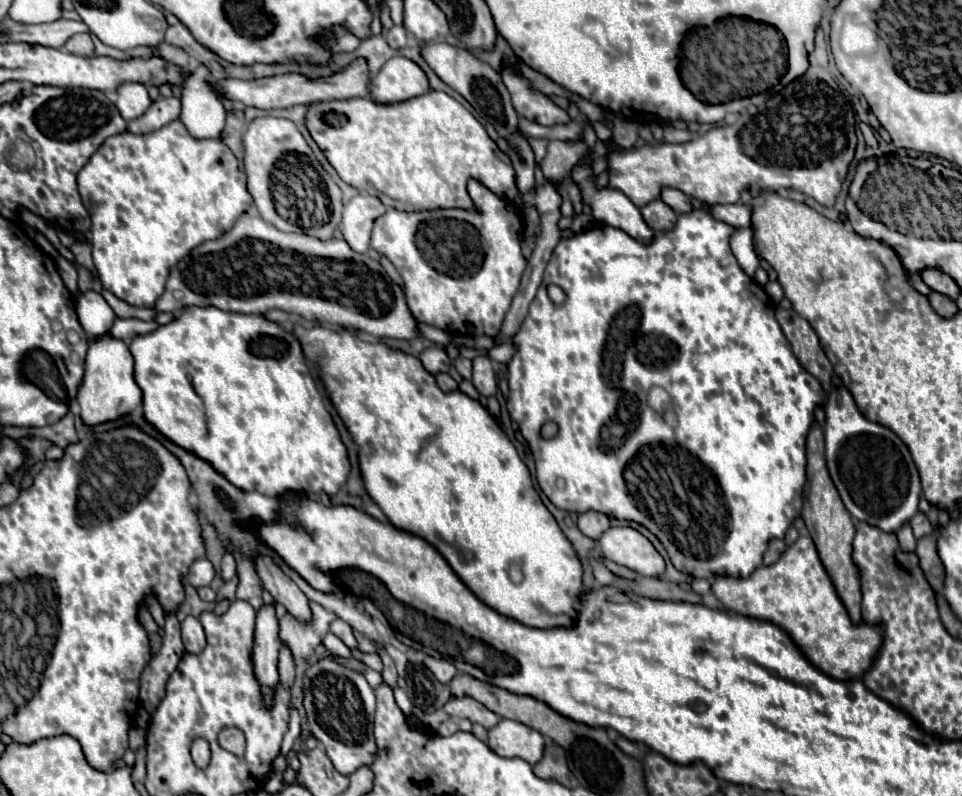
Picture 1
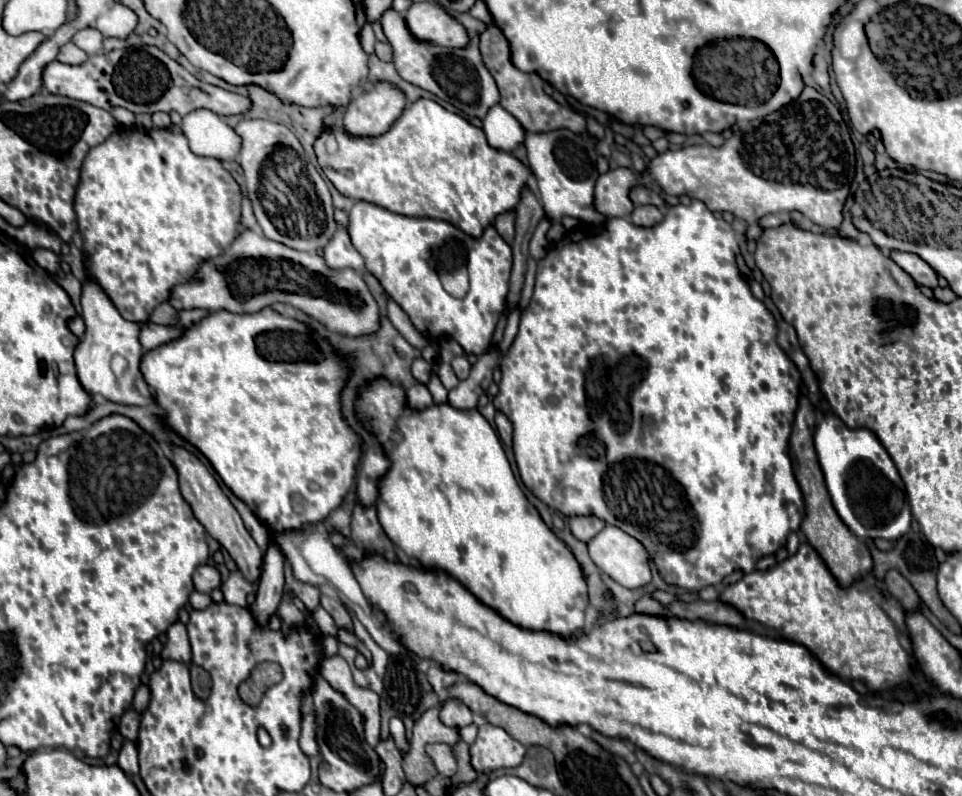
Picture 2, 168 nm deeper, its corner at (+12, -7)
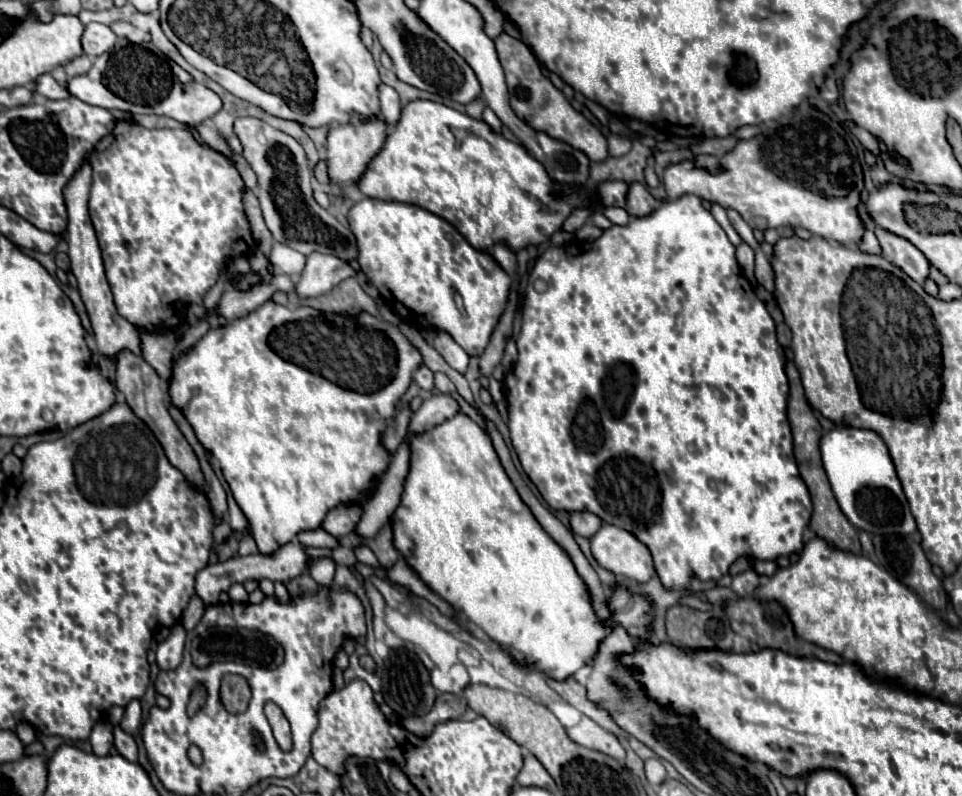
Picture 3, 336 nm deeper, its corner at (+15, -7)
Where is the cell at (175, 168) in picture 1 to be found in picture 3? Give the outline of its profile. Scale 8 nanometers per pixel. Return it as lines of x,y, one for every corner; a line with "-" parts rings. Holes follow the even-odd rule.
117,121
113,133
107,135
105,139
101,139
97,149
93,149
89,163
93,169
93,185
91,185
91,193
89,193
89,215
91,215
91,223
93,223
97,239
99,239
105,275
107,275
107,281
109,281
113,297
115,297
117,313
121,317
125,317
129,323
133,323
137,329
143,329
143,331
177,329
181,325
181,307
189,305
189,303
199,303
199,305
203,303
205,293
219,281
223,263
231,257
249,257
257,247
257,241
251,235
251,227
249,227
249,221
243,211
243,199
241,199
243,189
245,189
243,179
239,177
237,169
225,155
199,145
193,139
193,135
187,133
185,129
145,129
131,121

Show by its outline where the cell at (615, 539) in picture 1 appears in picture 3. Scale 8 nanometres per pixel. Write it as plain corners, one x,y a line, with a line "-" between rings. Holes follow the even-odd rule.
601,525
591,537
591,553
601,567
621,579
647,583
655,575
649,549
629,531
615,525

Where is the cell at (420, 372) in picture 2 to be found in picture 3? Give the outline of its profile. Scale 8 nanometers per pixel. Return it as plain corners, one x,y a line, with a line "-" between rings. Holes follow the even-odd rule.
419,365
419,369
415,371
413,379
417,381
417,385
419,385
419,387
423,387
423,389
433,389
433,373
431,373
431,369
429,369
429,367

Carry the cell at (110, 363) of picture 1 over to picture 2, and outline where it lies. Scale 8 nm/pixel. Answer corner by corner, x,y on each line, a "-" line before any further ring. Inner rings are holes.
90,277
82,281
80,303
82,303
82,317
86,323
86,333
80,345
76,347
74,361
82,387
92,395
102,395
120,405
140,405
140,407
154,405
154,393
150,385
144,381
140,371
140,359
144,355
144,347
138,341
140,325
126,321
112,305
106,291
-
116,355
126,359
122,369
114,369
112,359

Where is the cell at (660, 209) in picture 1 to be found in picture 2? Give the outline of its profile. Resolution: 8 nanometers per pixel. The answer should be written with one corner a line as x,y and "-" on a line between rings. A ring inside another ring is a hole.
640,205
640,207
634,207
630,219
634,225
652,227
664,219
664,213
662,213
662,209
654,207
654,205

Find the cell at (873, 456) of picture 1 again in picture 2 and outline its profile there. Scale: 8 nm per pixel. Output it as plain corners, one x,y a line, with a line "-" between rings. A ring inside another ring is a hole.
826,415
814,433
818,461
832,503
842,521
862,539
898,539
912,523
904,483
880,439
868,429
848,429
840,417

